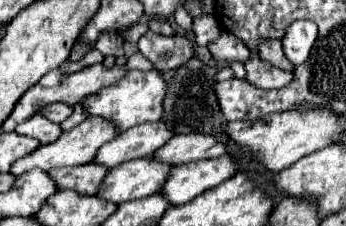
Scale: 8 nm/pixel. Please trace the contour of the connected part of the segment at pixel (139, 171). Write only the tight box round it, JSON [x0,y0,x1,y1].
[97,158,169,204]

